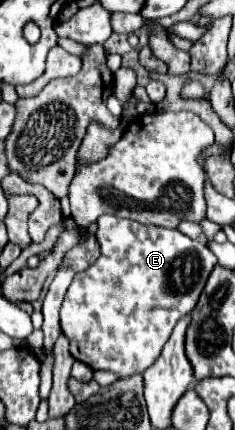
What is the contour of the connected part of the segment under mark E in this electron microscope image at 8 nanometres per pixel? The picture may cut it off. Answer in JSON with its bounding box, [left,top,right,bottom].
[60,214,218,378]

